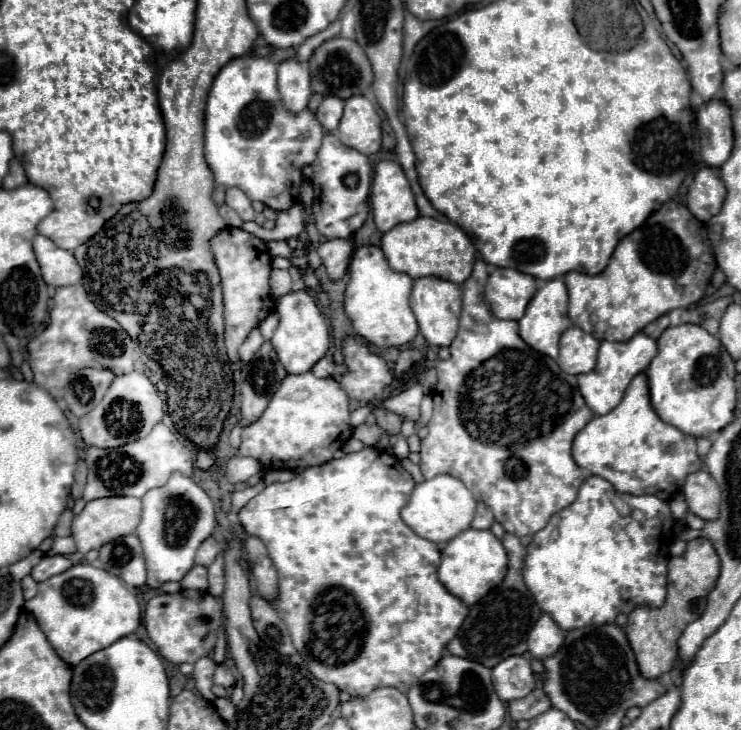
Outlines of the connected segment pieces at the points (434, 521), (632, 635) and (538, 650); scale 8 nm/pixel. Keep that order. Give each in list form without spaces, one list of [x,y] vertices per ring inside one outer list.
[[[434,476],[430,480],[424,480],[414,486],[414,492],[410,496],[410,502],[402,508],[402,520],[420,536],[436,544],[444,544],[470,528],[470,522],[474,518],[476,502],[472,492],[454,476]]]
[[[696,538],[688,542],[682,556],[670,558],[668,564],[668,596],[662,608],[636,608],[628,616],[628,626],[624,628],[628,642],[634,650],[638,668],[642,676],[656,680],[658,676],[670,672],[678,662],[678,638],[684,628],[698,620],[706,608],[706,596],[714,588],[720,574],[720,560],[708,538]]]
[[[542,614],[528,636],[528,654],[538,660],[554,656],[562,646],[562,640],[564,632],[556,626],[556,622],[548,614]]]

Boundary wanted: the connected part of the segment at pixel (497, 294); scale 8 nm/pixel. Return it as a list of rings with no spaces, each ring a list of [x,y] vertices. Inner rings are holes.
[[[496,268],[486,282],[486,302],[500,320],[520,320],[536,292],[536,280],[514,268]]]

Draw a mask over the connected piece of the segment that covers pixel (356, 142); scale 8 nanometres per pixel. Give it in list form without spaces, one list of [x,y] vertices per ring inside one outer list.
[[[352,96],[344,102],[338,138],[362,154],[376,154],[382,146],[382,120],[366,96]]]

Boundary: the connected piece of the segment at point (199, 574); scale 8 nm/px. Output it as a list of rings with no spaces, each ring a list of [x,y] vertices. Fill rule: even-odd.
[[[194,566],[182,580],[180,580],[182,590],[206,590],[208,580],[206,580],[206,568],[204,566]]]

